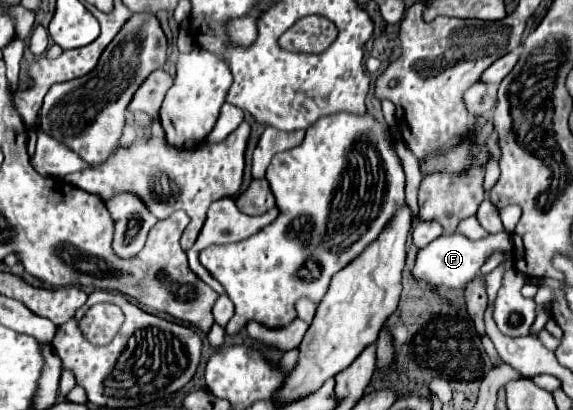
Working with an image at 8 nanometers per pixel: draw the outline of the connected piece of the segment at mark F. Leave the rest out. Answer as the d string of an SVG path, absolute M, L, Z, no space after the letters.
M500 232L492 234L483 241L471 241L461 233L453 233L453 235L441 235L439 239L431 241L431 245L419 249L417 253L417 261L415 261L415 269L413 275L421 277L429 283L433 283L435 287L449 287L449 289L463 289L463 285L467 285L467 281L475 279L475 275L479 275L481 265L485 263L485 259L493 252L511 251L513 249L510 234Z

